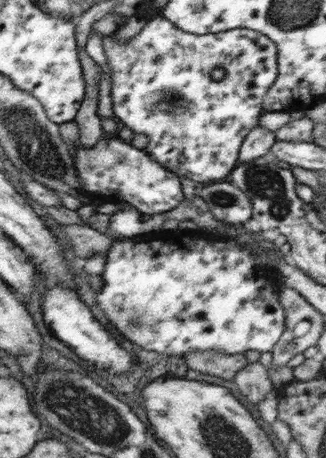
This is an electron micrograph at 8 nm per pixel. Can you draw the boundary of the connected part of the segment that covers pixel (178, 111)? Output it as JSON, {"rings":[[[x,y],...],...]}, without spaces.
{"rings":[[[162,16],[149,17],[149,20],[140,30],[137,36],[128,40],[125,44],[118,44],[116,40],[112,40],[114,33],[110,36],[104,36],[104,52],[112,70],[112,109],[116,121],[122,122],[134,133],[142,133],[148,136],[149,146],[146,152],[156,162],[160,163],[166,170],[178,175],[180,178],[186,176],[192,179],[197,184],[199,182],[214,182],[220,181],[220,178],[228,176],[234,171],[236,162],[239,161],[238,150],[242,150],[242,140],[246,139],[255,127],[258,127],[262,118],[264,99],[267,98],[267,93],[275,83],[277,68],[275,66],[275,43],[261,32],[256,32],[248,29],[235,29],[232,31],[222,31],[216,34],[194,35],[189,32],[184,32],[180,27],[172,24]]]}

